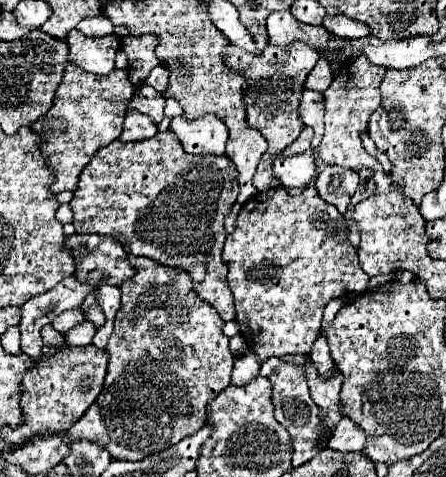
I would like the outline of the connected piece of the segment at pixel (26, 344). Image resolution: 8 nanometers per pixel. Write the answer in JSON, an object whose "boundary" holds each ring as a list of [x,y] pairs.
{"boundary":[[[74,276],[64,278],[58,286],[48,290],[46,294],[38,298],[30,298],[26,306],[22,306],[22,320],[18,326],[22,326],[20,336],[20,348],[30,358],[38,360],[42,356],[42,336],[40,328],[44,324],[50,324],[56,314],[78,308],[84,298],[94,290],[94,286],[82,286]]]}

